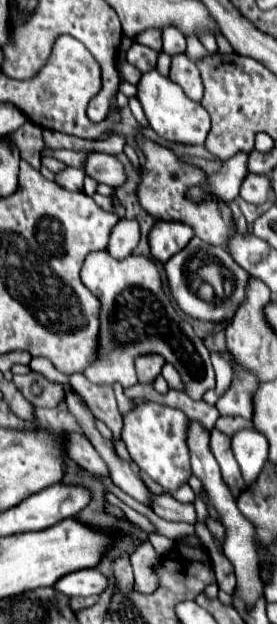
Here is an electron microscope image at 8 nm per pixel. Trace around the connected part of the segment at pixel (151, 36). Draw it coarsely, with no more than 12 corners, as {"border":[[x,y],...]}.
{"border":[[148,29],[136,43],[160,51],[162,29]]}

